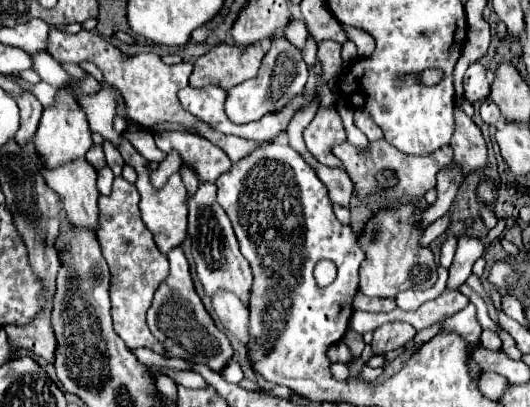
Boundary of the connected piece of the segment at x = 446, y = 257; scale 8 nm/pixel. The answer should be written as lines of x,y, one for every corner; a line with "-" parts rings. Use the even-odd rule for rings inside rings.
449,238
443,248
441,248
441,266
443,268
449,268
451,262
453,262
453,256
455,256
455,250
457,250
457,238

